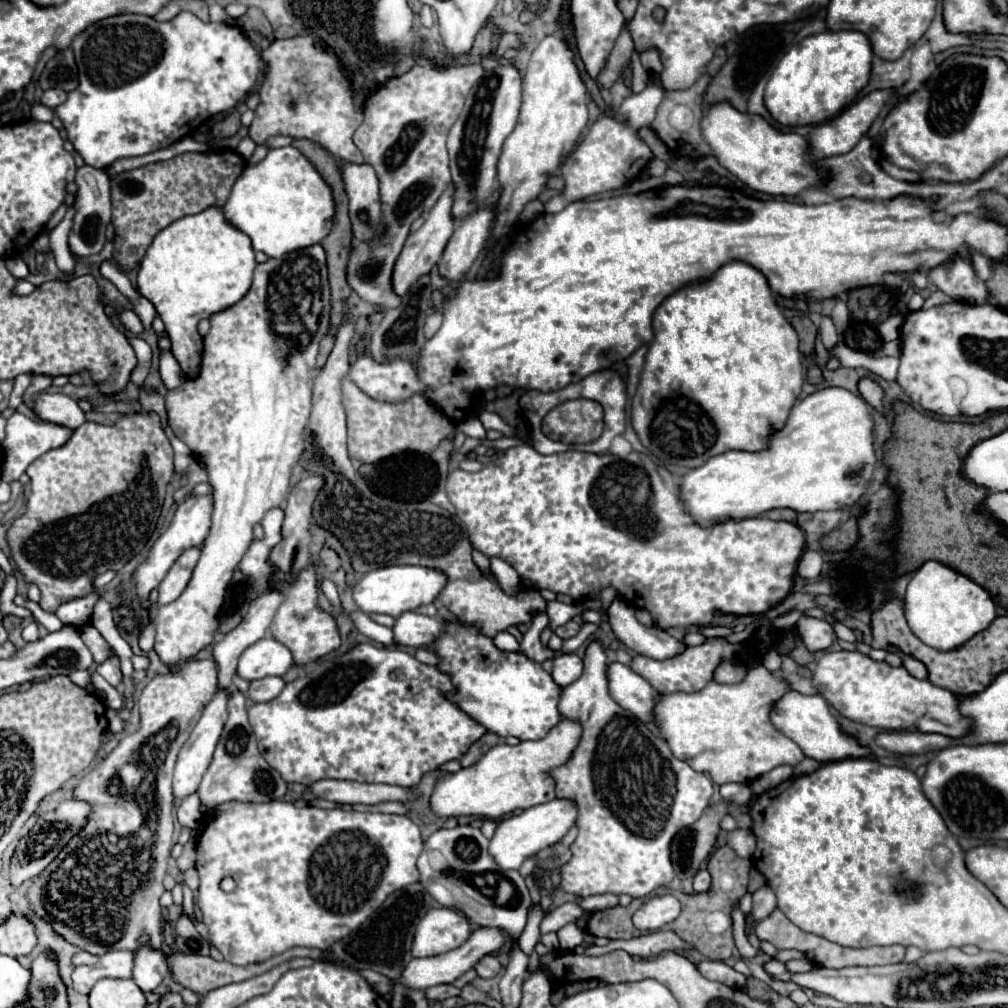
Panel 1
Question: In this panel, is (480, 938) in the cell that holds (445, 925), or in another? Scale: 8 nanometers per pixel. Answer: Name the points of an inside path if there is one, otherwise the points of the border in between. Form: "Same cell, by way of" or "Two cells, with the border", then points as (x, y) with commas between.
Two cells, with the border (414, 958), (434, 957), (435, 955), (454, 951), (469, 939), (472, 932)

